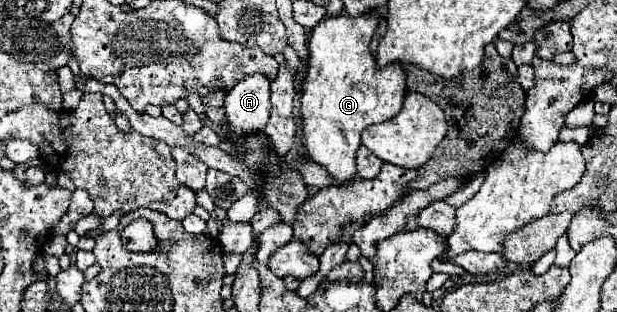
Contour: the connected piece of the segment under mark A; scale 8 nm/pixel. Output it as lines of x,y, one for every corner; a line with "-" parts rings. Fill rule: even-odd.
264,75
240,79
228,91
224,109
232,131
240,135
262,131
270,117
270,79

